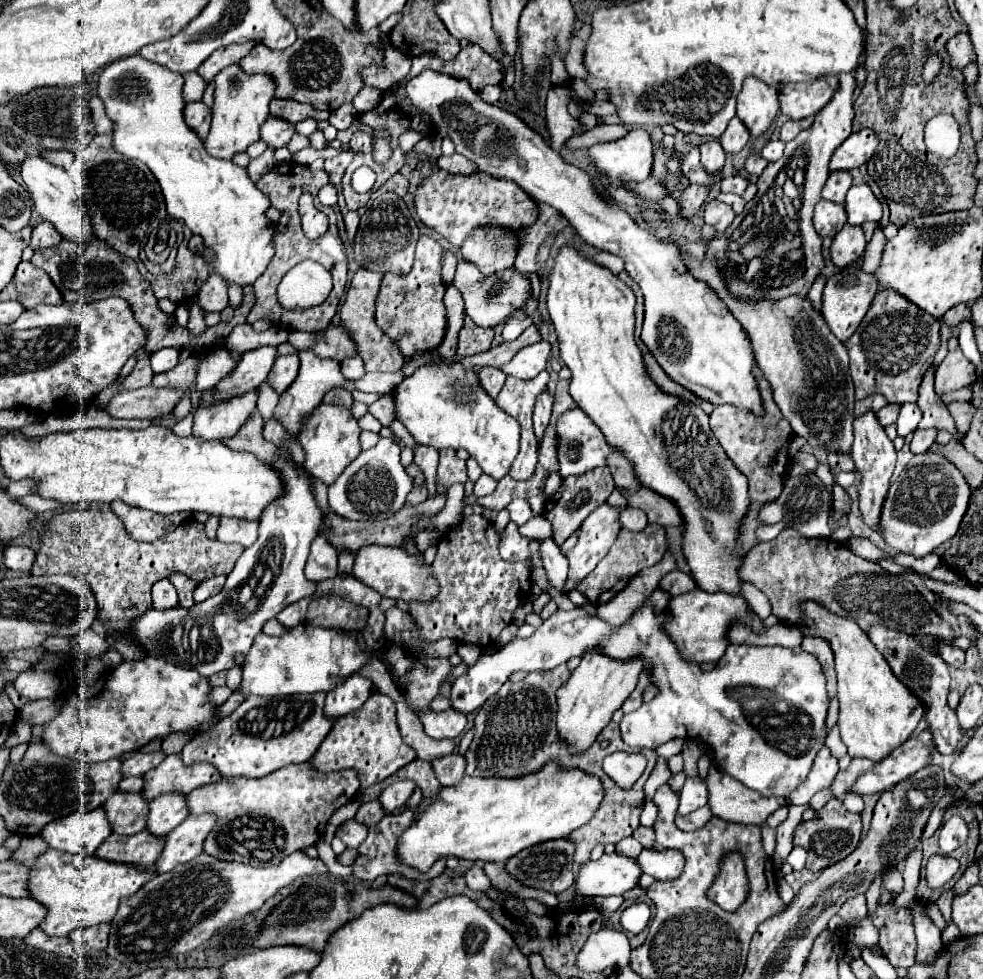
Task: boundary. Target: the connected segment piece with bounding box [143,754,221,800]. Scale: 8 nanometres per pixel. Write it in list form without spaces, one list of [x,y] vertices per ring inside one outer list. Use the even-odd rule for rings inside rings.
[[[171,754],[157,768],[153,768],[151,772],[145,774],[143,794],[149,800],[163,792],[173,792],[173,790],[189,794],[193,788],[197,788],[201,784],[211,784],[219,778],[221,778],[219,772],[215,772],[215,768],[211,768],[211,764],[195,762],[195,764],[187,766],[187,764],[183,764],[183,760],[179,760],[179,754]]]

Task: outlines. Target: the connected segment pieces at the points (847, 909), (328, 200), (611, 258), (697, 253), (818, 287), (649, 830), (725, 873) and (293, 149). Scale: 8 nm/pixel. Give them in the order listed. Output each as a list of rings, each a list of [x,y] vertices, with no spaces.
[[[863,894],[848,899],[841,907],[838,915],[841,916],[850,925],[855,927],[860,920],[866,917],[868,912],[867,901]]]
[[[327,184],[327,186],[323,186],[321,190],[319,190],[319,202],[323,204],[323,206],[335,206],[337,204],[337,190],[333,188],[333,184]]]
[[[600,252],[594,255],[591,258],[591,261],[599,264],[600,266],[609,268],[609,270],[611,270],[615,275],[618,275],[624,270],[624,263],[621,261],[621,258],[607,252]]]
[[[685,242],[685,244],[679,244],[679,250],[695,256],[699,260],[705,256],[705,244],[703,242]]]
[[[819,276],[817,280],[815,280],[815,284],[813,284],[813,288],[809,290],[809,300],[811,300],[811,304],[813,304],[813,308],[819,312],[821,310],[821,300],[823,300],[823,286],[825,286],[825,276]]]
[[[639,826],[639,828],[633,832],[633,836],[635,836],[645,848],[653,848],[653,844],[655,844],[655,830],[653,830],[653,826]]]
[[[727,854],[723,858],[723,868],[719,876],[715,878],[713,886],[709,888],[709,898],[715,900],[723,910],[733,912],[743,904],[745,896],[749,892],[747,876],[745,876],[745,864],[739,854]]]
[[[295,133],[288,143],[287,148],[292,154],[294,154],[308,146],[310,146],[309,138],[299,133]]]

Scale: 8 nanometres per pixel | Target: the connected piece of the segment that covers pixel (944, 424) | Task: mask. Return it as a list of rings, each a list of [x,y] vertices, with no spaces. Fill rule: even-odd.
[[[929,366],[929,370],[923,376],[923,382],[919,386],[919,408],[923,412],[923,420],[919,422],[919,430],[937,428],[937,430],[949,430],[953,436],[957,436],[955,422],[947,410],[947,404],[943,404],[935,392],[933,392],[933,376],[937,372],[937,366]]]

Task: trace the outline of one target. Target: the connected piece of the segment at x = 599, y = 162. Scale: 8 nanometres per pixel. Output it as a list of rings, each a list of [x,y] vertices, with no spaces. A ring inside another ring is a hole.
[[[631,130],[625,138],[589,148],[589,160],[607,174],[615,188],[639,184],[649,178],[653,164],[653,142],[645,130]]]

